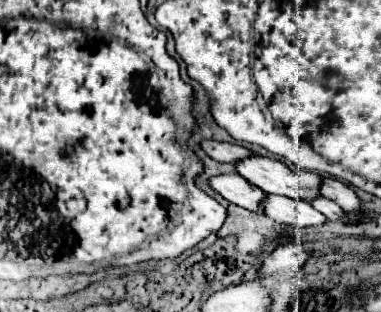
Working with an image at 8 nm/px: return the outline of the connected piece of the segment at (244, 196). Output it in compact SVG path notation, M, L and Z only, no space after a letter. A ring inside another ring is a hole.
M230 173L230 175L218 175L210 179L210 187L216 189L226 201L244 207L248 211L262 211L262 201L266 199L266 193L262 193L262 189L250 185L244 181L244 177L240 177L238 173Z

